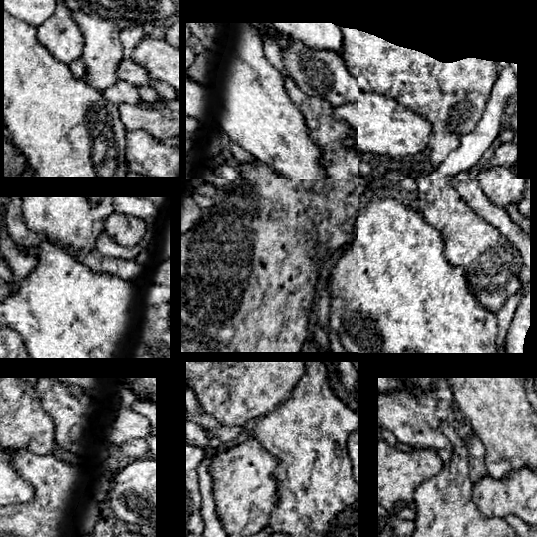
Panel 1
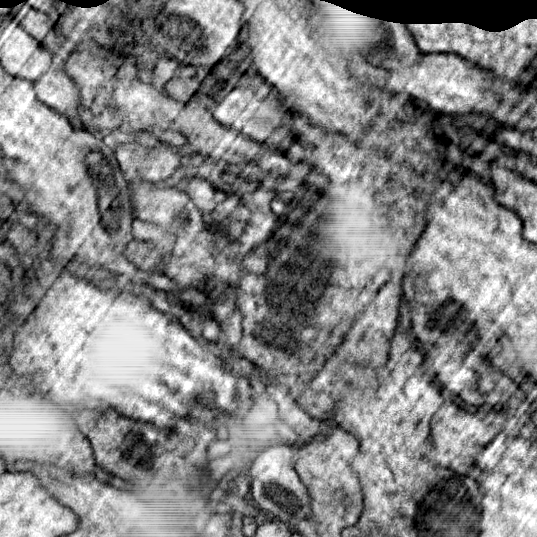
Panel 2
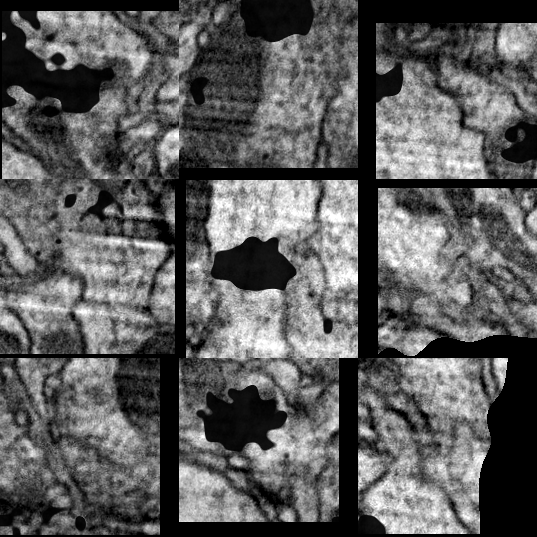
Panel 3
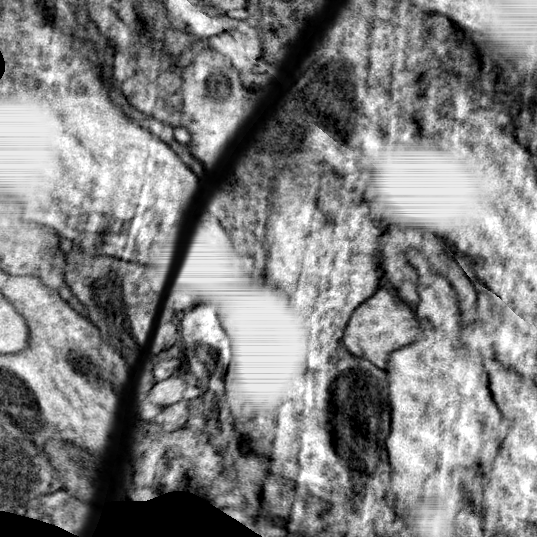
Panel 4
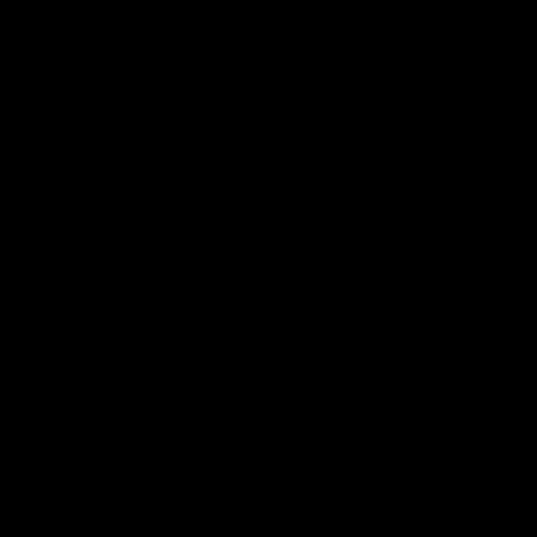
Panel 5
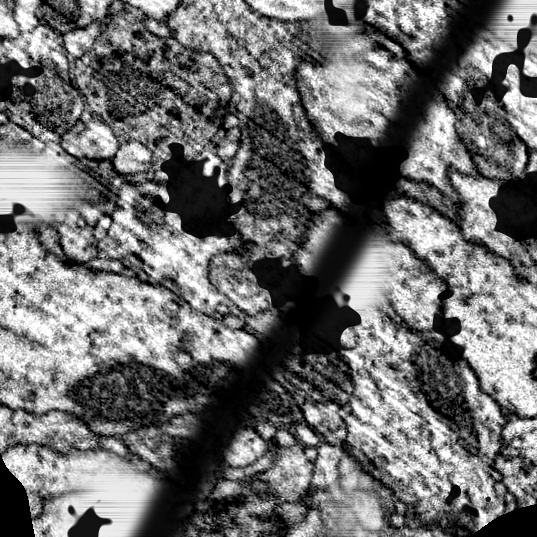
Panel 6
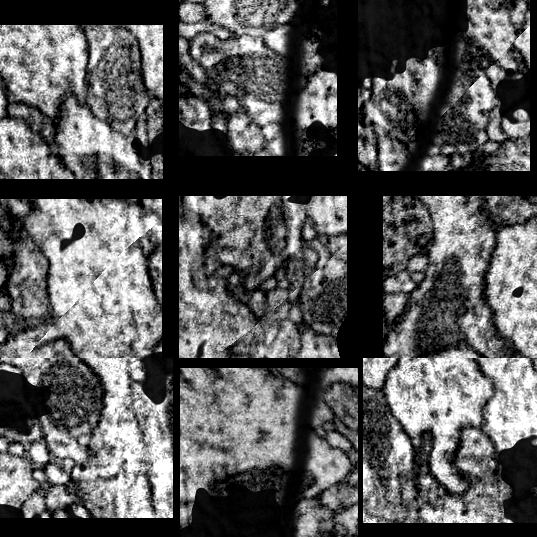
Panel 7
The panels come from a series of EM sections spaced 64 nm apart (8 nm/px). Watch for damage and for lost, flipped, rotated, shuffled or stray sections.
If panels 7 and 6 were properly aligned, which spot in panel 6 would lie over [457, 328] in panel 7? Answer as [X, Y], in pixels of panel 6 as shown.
[300, 179]

